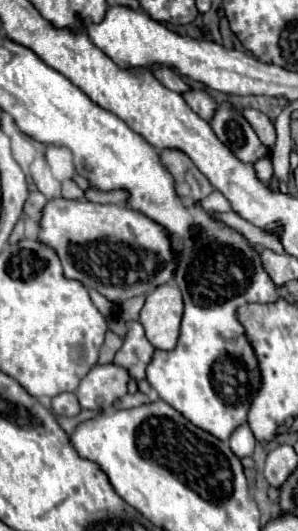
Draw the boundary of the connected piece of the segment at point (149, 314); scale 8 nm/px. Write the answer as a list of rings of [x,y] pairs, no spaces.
[[[174,283],[160,285],[146,295],[146,303],[140,313],[140,323],[154,349],[170,351],[178,345],[178,333],[184,313],[182,293]]]

